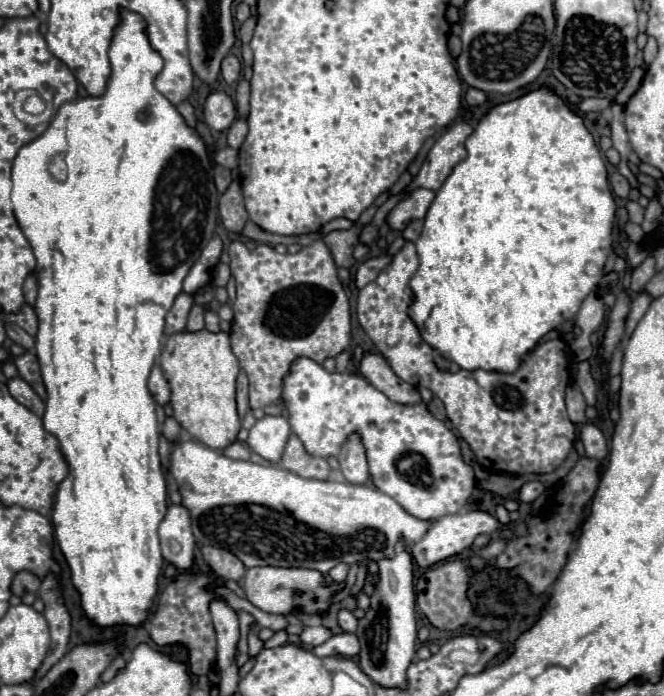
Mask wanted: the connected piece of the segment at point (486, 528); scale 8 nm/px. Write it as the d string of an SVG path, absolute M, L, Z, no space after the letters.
M474 509L474 511L466 511L466 513L456 513L456 515L446 515L446 517L440 517L436 519L430 529L426 531L426 535L412 547L412 557L414 561L420 565L420 567L430 567L438 561L444 561L448 557L454 557L458 553L462 553L466 547L472 545L472 541L486 533L494 533L500 529L500 521L490 515L488 511L480 511L480 509Z

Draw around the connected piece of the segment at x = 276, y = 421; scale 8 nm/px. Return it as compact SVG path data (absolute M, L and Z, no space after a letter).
M264 415L250 429L248 445L268 461L280 461L290 435L290 423L282 415Z

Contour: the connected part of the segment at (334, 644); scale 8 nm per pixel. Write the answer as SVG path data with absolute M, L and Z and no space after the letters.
M344 631L340 635L332 635L326 643L314 647L314 653L318 653L318 657L328 657L328 655L356 657L360 653L360 643L354 633Z

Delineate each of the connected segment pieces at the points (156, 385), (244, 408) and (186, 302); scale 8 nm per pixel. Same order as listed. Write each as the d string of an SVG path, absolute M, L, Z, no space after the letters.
M156 365L156 367L152 369L152 373L150 373L148 389L150 389L150 393L152 393L152 397L154 397L154 401L156 401L158 405L170 403L170 385L168 385L168 381L164 379L164 375L162 375L162 371L160 371L158 365Z
M244 371L238 373L238 393L236 393L236 401L238 401L238 415L244 417L248 413L248 377Z
M180 293L172 305L172 309L168 311L166 315L166 329L164 333L170 337L174 333L180 333L186 325L186 319L188 319L188 313L190 313L190 307L192 307L192 297L186 295L186 293Z

